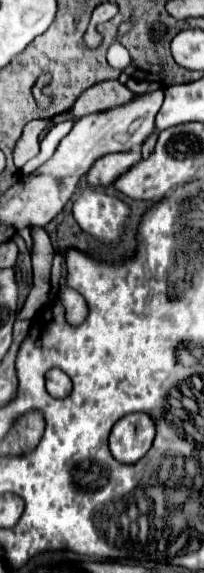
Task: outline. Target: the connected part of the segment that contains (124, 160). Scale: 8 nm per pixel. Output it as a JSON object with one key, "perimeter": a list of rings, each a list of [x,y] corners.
{"perimeter":[[[132,150],[132,152],[116,152],[110,156],[104,156],[100,160],[96,160],[96,164],[92,164],[92,168],[88,170],[88,184],[90,186],[112,186],[112,182],[124,174],[126,170],[130,170],[134,164],[138,164],[142,160],[140,152]]]}

